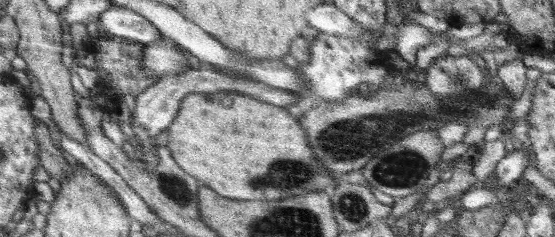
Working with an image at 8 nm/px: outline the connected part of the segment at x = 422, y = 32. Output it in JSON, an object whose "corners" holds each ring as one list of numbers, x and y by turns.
{"corners":[[404,22,397,27,397,41,395,51,399,57,407,61,411,70,416,71,416,76,420,70,416,67,416,54,422,46,427,46,433,38,442,34,442,32,431,32,428,28,420,24]]}

